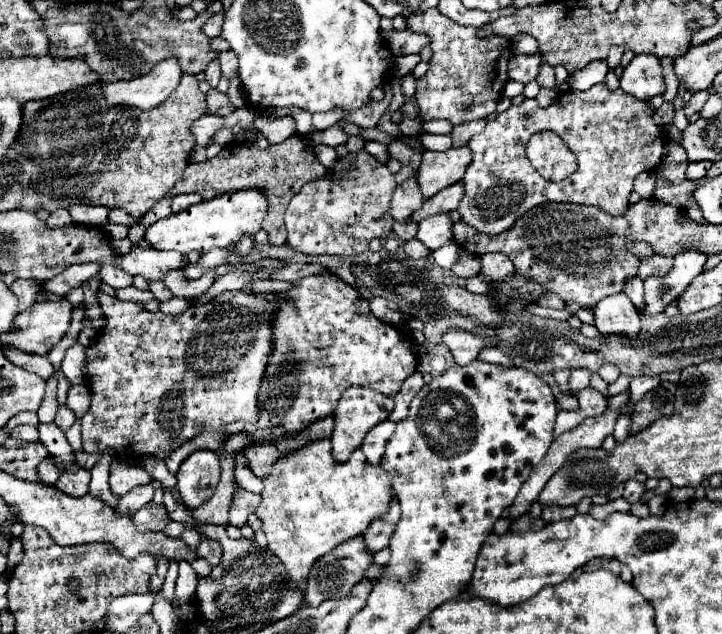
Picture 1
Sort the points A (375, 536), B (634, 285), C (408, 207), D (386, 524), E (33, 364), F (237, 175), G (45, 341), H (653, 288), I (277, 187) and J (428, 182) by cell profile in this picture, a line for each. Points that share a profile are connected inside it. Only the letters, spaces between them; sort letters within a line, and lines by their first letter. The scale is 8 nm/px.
A D
B
C
E
F I
G
H
J

